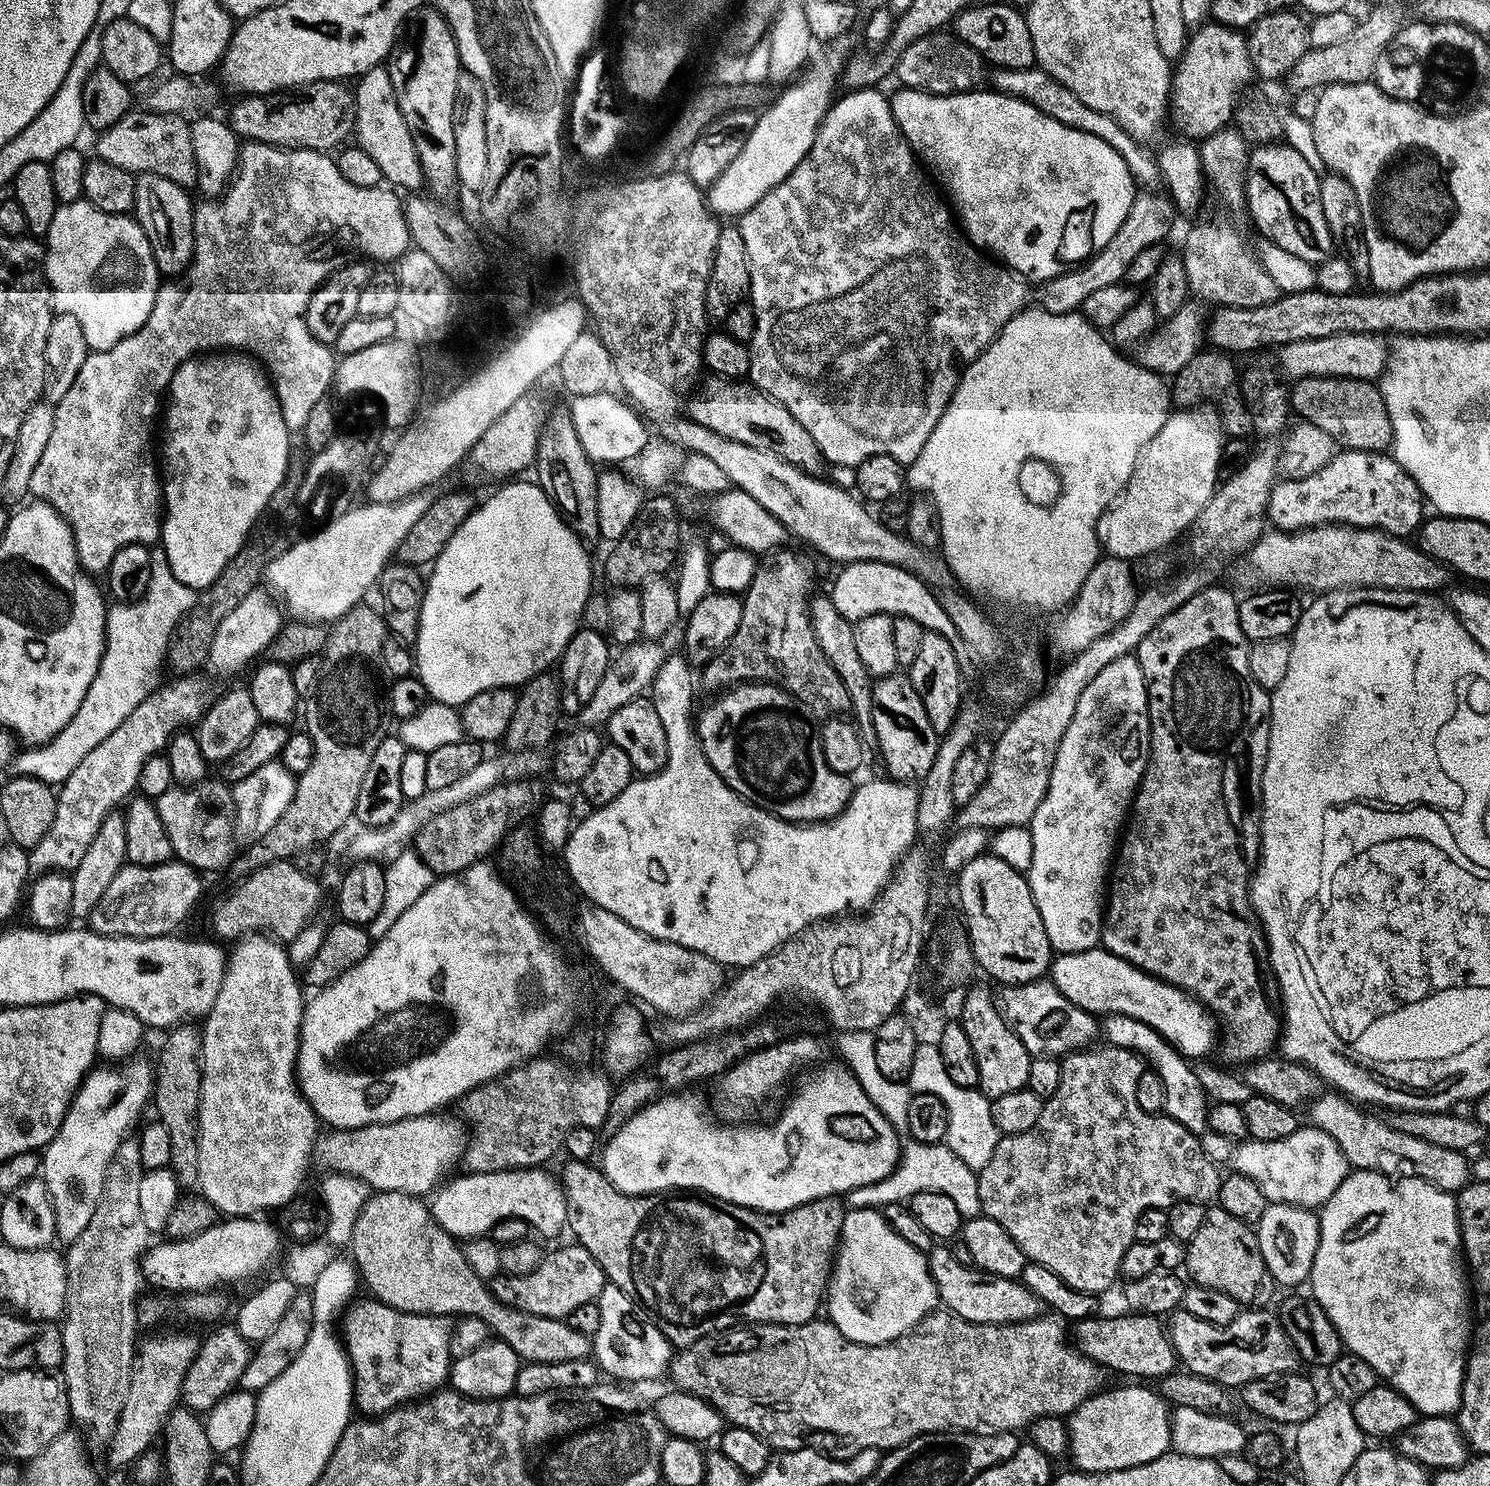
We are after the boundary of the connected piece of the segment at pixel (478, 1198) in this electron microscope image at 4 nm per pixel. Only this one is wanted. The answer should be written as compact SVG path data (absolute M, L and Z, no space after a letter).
M537 1166L507 1172L463 1174L453 1184L445 1183L435 1193L436 1201L430 1204L432 1216L457 1238L483 1237L491 1233L498 1221L511 1216L522 1218L544 1236L556 1236L560 1231L563 1233L567 1225L567 1198L561 1181L544 1171L548 1170Z

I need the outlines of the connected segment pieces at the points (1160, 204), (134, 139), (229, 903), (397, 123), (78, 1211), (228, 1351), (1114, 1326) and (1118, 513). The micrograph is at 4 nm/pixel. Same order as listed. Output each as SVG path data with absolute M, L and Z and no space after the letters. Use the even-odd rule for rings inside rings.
M1144 190L1137 195L1126 214L1126 222L1122 222L1118 234L1114 234L1114 238L1106 242L1101 252L1096 253L1091 260L1055 276L1041 287L1044 289L1040 292L1039 303L1047 312L1076 312L1084 305L1089 294L1121 283L1130 262L1134 262L1134 258L1138 258L1138 254L1146 250L1146 246L1154 246L1165 239L1163 236L1172 228L1174 205L1167 195L1159 196L1156 192L1158 191Z
M131 110L95 138L95 155L133 174L149 172L170 178L185 190L197 187L196 163L192 153L192 126L183 115Z
M291 859L276 860L272 864L262 866L257 872L251 872L237 883L240 885L229 894L228 900L222 901L213 910L212 928L221 936L221 941L236 942L249 934L267 934L281 942L292 940L309 927L311 920L308 919L320 908L320 883L319 879L300 873Z
M383 63L375 65L362 73L355 84L355 147L366 150L366 154L374 158L374 163L378 165L378 170L382 170L389 185L397 184L392 186L405 188L405 193L408 194L423 189L420 187L425 187L426 181L422 162L418 162L418 150L414 150L414 138L406 126L406 118L402 118L402 110L398 110L394 82L390 82L387 67Z
M129 1058L123 1062L117 1063L115 1066L104 1066L108 1068L93 1067L92 1071L84 1077L83 1084L76 1091L76 1097L72 1100L72 1105L68 1107L68 1112L64 1116L62 1126L58 1130L58 1134L49 1142L48 1147L42 1152L42 1179L46 1187L48 1187L48 1196L52 1199L54 1206L54 1216L56 1218L56 1235L64 1242L71 1242L78 1238L78 1234L82 1234L82 1230L86 1230L86 1226L90 1226L90 1218L94 1218L94 1210L98 1210L98 1202L102 1198L102 1190L106 1182L106 1170L110 1166L110 1162L114 1158L114 1154L118 1150L118 1146L123 1140L129 1139L132 1127L135 1129L141 1123L140 1115L144 1112L144 1107L149 1107L150 1101L154 1096L154 1068L147 1064L144 1060L136 1060L140 1058Z
M231 1323L223 1324L216 1326L221 1328L214 1329L208 1337L203 1337L200 1350L190 1364L190 1370L186 1370L180 1387L183 1407L191 1408L197 1414L207 1414L222 1398L237 1390L242 1374L254 1354L250 1341L242 1338L238 1329Z
M1097 1314L1087 1320L1075 1321L1075 1347L1096 1364L1112 1372L1122 1372L1126 1378L1139 1378L1144 1382L1159 1381L1161 1376L1169 1376L1177 1371L1178 1357L1167 1327L1157 1317L1143 1314L1128 1316L1103 1316ZM1136 1376L1141 1376L1136 1377ZM1144 1379L1144 1380L1143 1380Z
M1193 406L1168 415L1158 434L1154 434L1154 438L1150 438L1150 442L1142 446L1134 462L1134 470L1124 489L1113 500L1112 507L1100 515L1100 521L1096 524L1096 536L1100 539L1101 549L1109 557L1136 562L1139 556L1148 556L1151 552L1166 547L1171 540L1178 539L1180 532L1187 533L1216 491L1216 471L1220 468L1224 440L1226 441L1226 429L1220 413L1213 409L1211 412L1208 406Z

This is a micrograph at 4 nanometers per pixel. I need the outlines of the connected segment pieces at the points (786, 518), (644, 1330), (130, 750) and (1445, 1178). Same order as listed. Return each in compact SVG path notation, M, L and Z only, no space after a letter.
M687 418L680 419L673 419L663 425L662 436L665 441L687 453L698 453L710 458L726 474L732 486L750 494L759 506L784 524L793 537L796 535L809 542L828 559L838 562L837 564L870 560L898 565L924 578L931 587L938 590L953 584L952 571L937 551L918 546L899 531L896 533L876 520L852 492L851 495L820 479L822 477L804 472L774 454L731 441Z
M605 1282L594 1302L598 1306L598 1330L592 1337L592 1356L597 1367L606 1376L618 1378L620 1382L652 1380L665 1375L674 1355L673 1345L665 1337L665 1329L654 1326L646 1310L642 1310L626 1290L618 1290L613 1284Z
M196 674L177 675L170 684L157 687L145 700L138 702L130 718L126 718L114 734L98 742L98 746L94 746L94 750L74 766L70 778L66 778L55 793L56 810L52 825L35 848L28 852L29 873L71 874L75 871L103 820L137 791L144 763L151 756L161 755L178 730L195 725L204 715L210 700L204 697L204 684L198 677Z
M1329 1092L1321 1094L1311 1101L1311 1127L1321 1128L1342 1150L1353 1169L1365 1172L1383 1172L1393 1178L1417 1176L1419 1180L1438 1186L1443 1192L1453 1194L1460 1191L1470 1180L1470 1160L1465 1153L1445 1150L1443 1146L1434 1146L1431 1142L1422 1142L1402 1130L1394 1130L1387 1119L1367 1116L1363 1107L1357 1106L1343 1094Z

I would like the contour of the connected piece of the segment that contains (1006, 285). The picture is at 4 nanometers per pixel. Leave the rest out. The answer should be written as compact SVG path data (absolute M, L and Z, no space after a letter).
M875 86L845 91L845 96L841 100L839 97L825 114L813 145L798 166L738 220L742 242L746 242L750 266L748 295L756 319L756 329L750 341L752 361L748 376L751 383L785 407L802 424L827 463L829 460L832 464L850 466L857 466L872 455L889 455L903 466L913 464L922 446L926 446L926 438L930 438L934 426L938 426L938 418L942 418L946 406L952 401L962 369L992 345L993 338L1006 322L1010 322L1010 318L1030 304L1029 281L989 258L962 235L949 205L936 197L935 187L932 189L928 185L929 177L922 171L912 147L894 122L889 97L883 96L880 90Z

